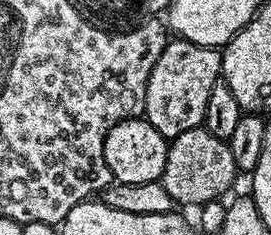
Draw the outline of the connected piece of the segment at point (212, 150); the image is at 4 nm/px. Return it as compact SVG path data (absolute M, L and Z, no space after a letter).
M201 125L180 132L180 136L169 139L168 160L160 179L162 187L172 196L179 206L201 208L206 202L219 201L230 190L234 177L239 177L236 160L232 160L232 148L227 139L212 136L206 127Z

